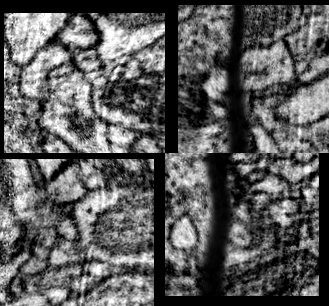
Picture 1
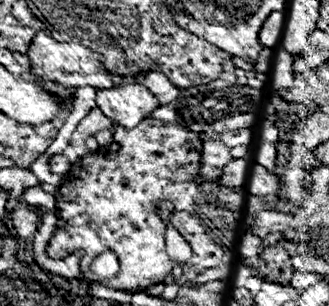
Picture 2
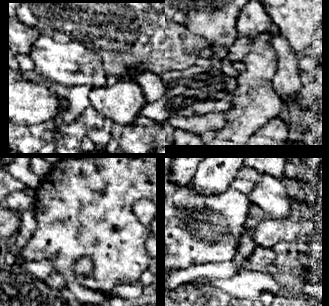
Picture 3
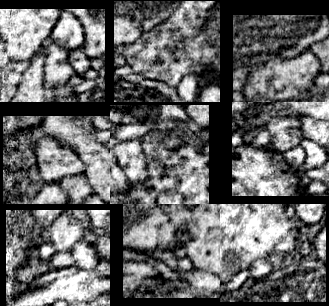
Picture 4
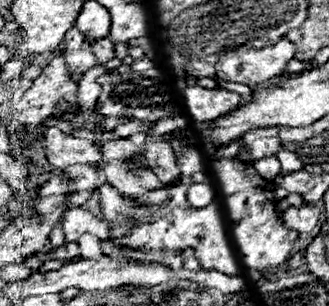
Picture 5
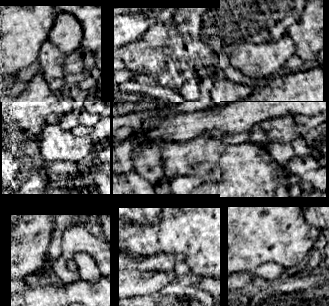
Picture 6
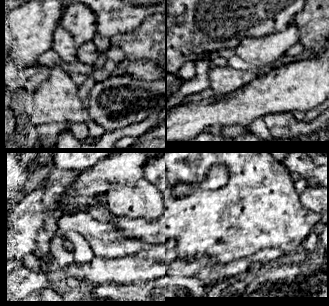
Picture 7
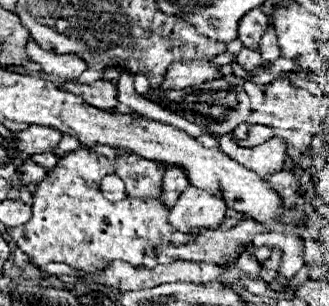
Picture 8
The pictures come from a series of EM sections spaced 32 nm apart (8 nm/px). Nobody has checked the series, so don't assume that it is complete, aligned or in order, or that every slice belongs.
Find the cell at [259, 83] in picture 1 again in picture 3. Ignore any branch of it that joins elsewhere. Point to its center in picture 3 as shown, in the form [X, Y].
[68, 64]

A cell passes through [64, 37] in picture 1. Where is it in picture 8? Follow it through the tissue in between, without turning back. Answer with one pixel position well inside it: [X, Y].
[254, 25]

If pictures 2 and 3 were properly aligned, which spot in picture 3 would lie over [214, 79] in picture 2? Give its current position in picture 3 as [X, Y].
[189, 66]

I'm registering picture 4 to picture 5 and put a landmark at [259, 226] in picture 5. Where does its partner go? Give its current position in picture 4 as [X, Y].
[272, 215]

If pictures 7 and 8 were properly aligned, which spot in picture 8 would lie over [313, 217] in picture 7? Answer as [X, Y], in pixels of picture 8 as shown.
[18, 233]

